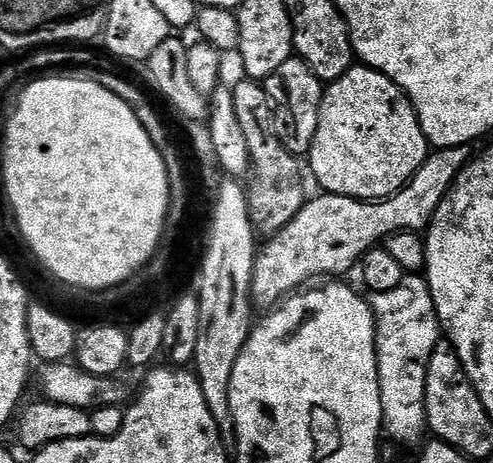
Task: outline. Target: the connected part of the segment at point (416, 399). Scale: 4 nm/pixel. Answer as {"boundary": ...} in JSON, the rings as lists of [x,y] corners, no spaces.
{"boundary":[[[407,274],[398,287],[370,293],[375,317],[377,373],[381,389],[383,432],[402,445],[414,445],[427,434],[426,381],[428,359],[442,337],[431,289],[423,276]]]}

